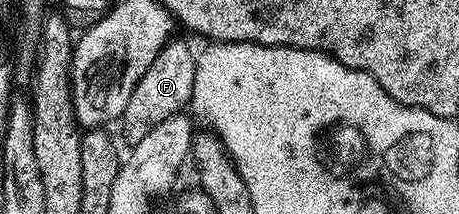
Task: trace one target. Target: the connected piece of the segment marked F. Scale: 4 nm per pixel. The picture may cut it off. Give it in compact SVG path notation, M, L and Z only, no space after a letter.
M172 39L149 63L149 71L141 75L137 87L133 87L133 95L129 95L129 103L125 103L125 111L121 118L123 137L128 146L134 147L157 127L157 123L165 123L173 115L184 112L190 106L193 95L193 79L195 78L196 54L183 41Z

